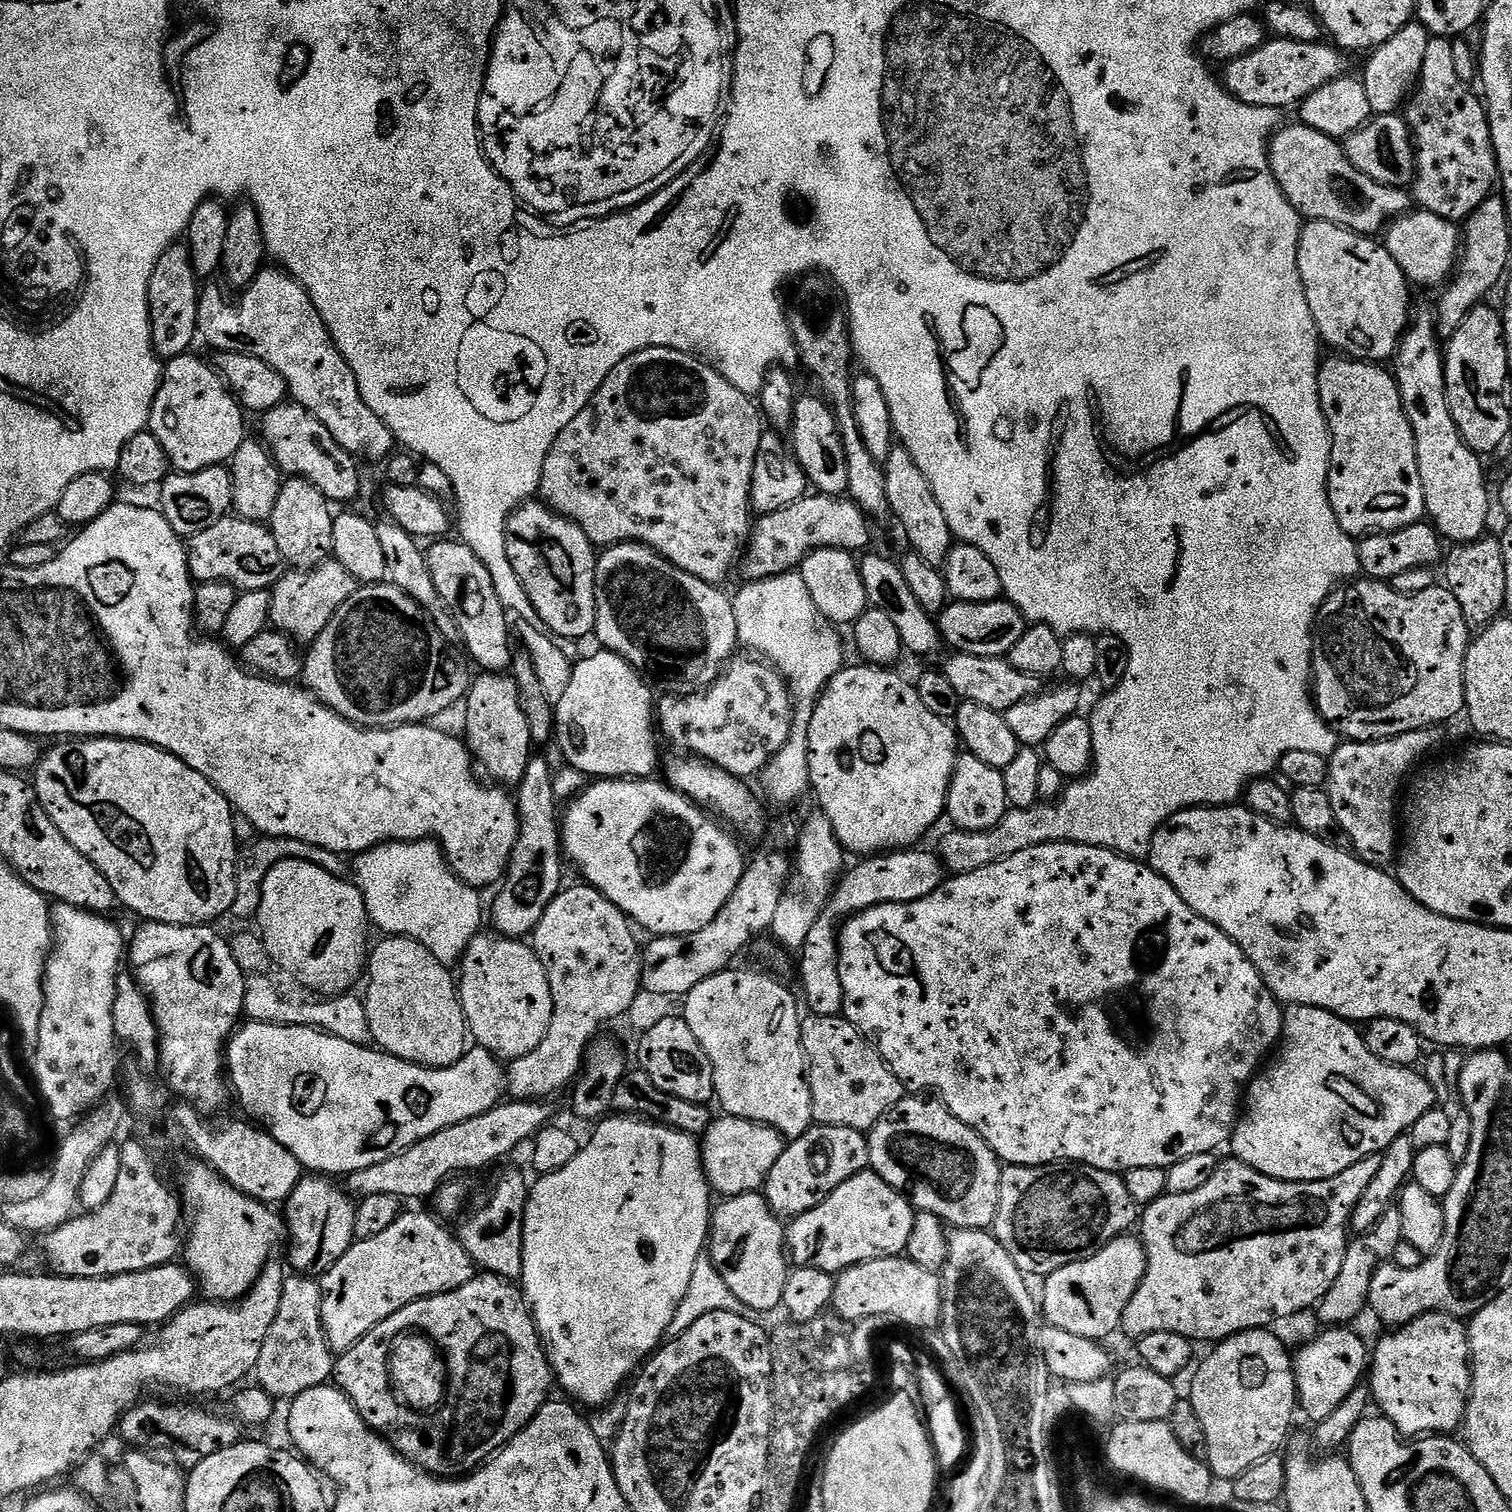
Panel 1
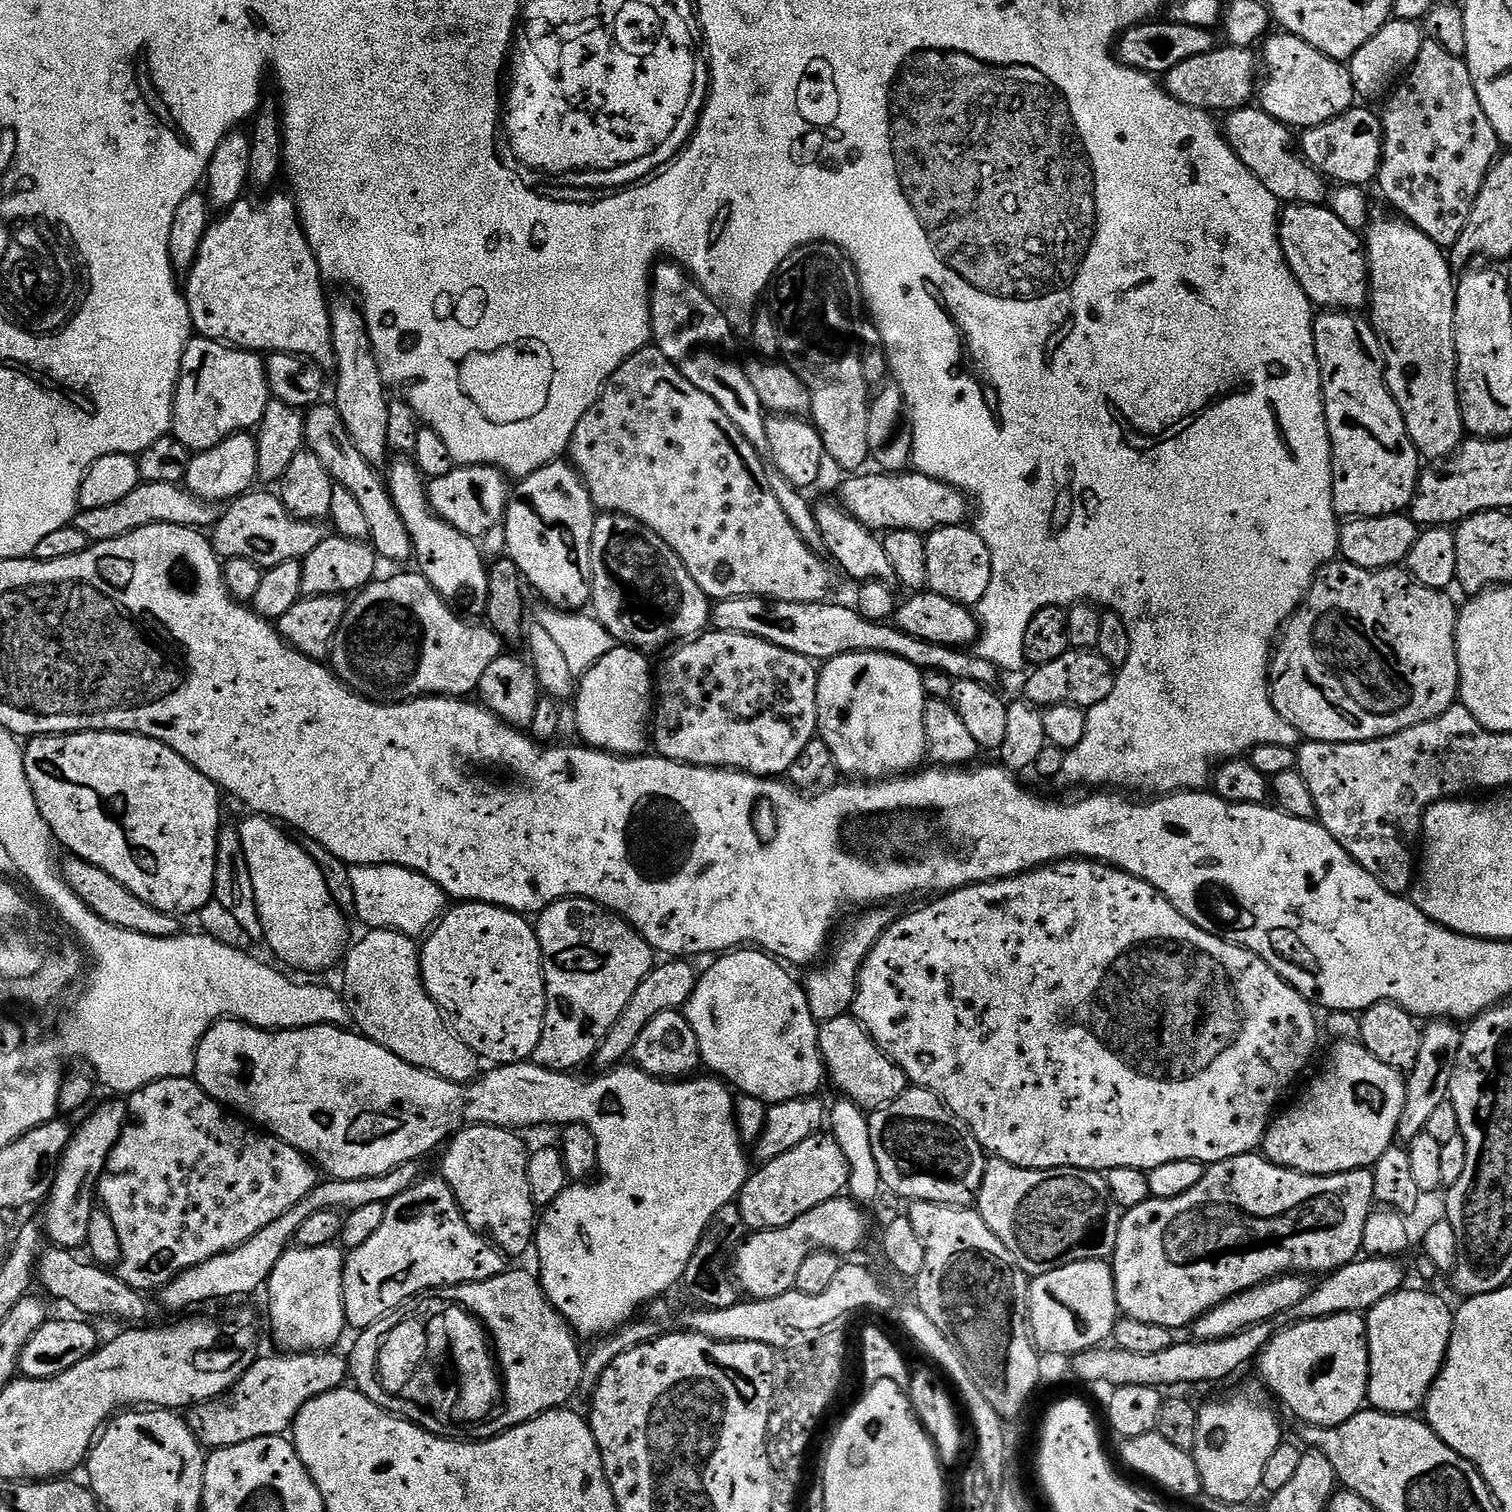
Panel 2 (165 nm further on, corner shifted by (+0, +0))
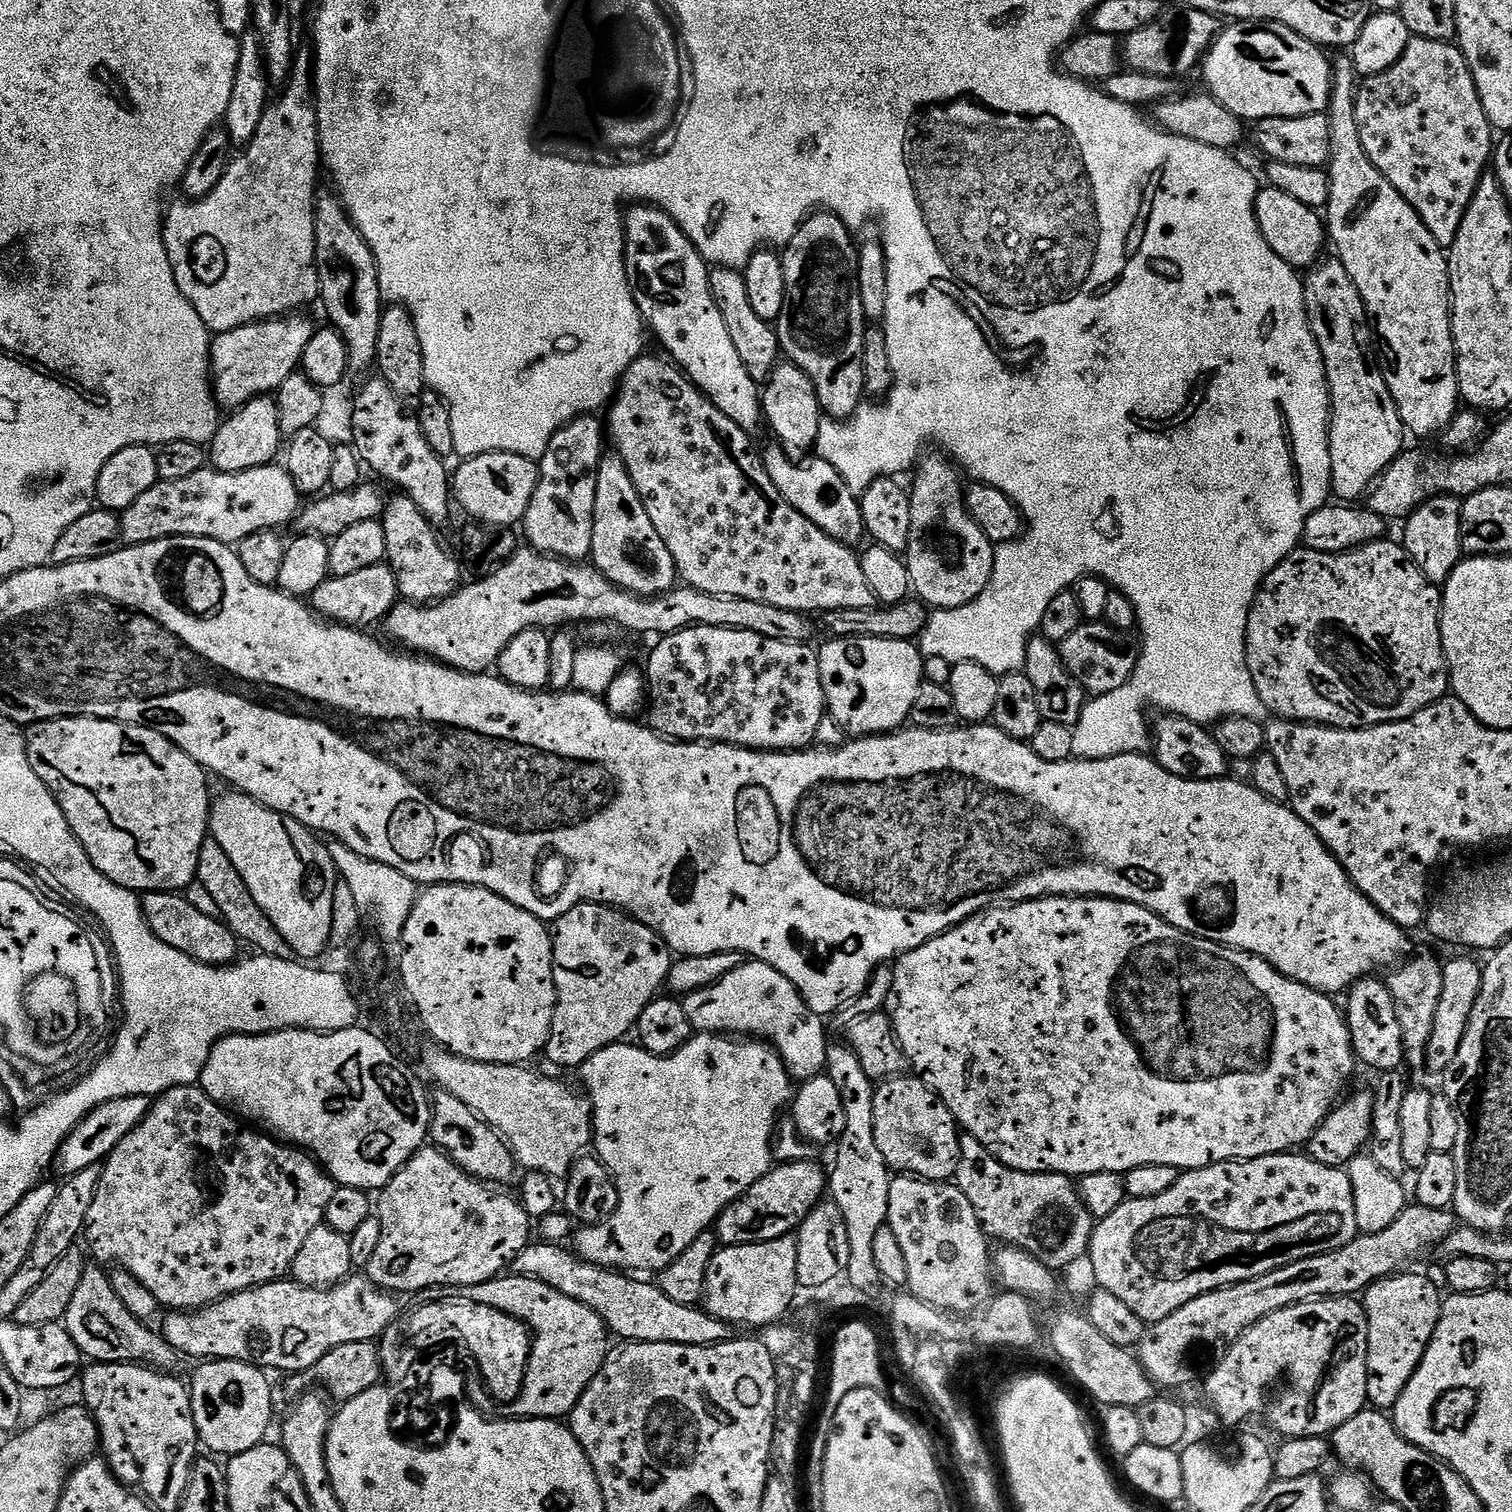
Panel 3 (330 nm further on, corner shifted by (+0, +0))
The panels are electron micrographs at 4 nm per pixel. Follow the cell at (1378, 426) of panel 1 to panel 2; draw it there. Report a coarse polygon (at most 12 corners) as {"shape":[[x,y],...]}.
{"shape":[[1313,319],[1332,505],[1395,516],[1422,457],[1371,323]]}

